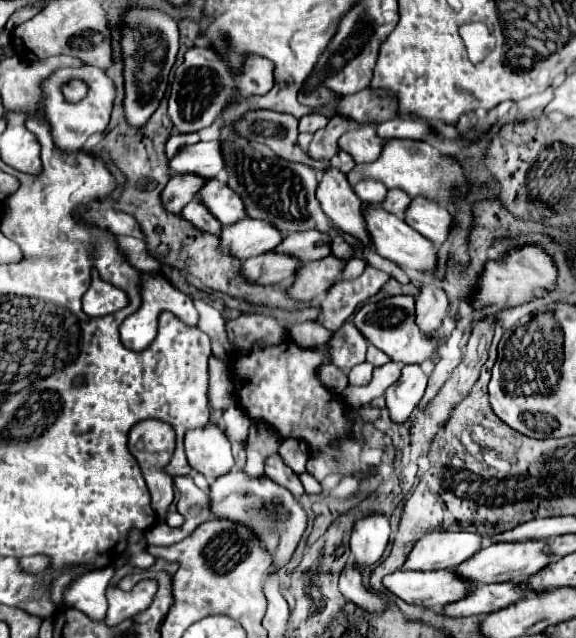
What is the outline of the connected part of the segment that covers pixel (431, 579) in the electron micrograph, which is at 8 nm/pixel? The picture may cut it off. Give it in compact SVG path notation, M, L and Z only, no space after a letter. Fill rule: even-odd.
M398 570L388 574L382 582L398 598L426 608L458 602L458 598L464 598L464 594L472 590L472 584L460 578L454 570Z

